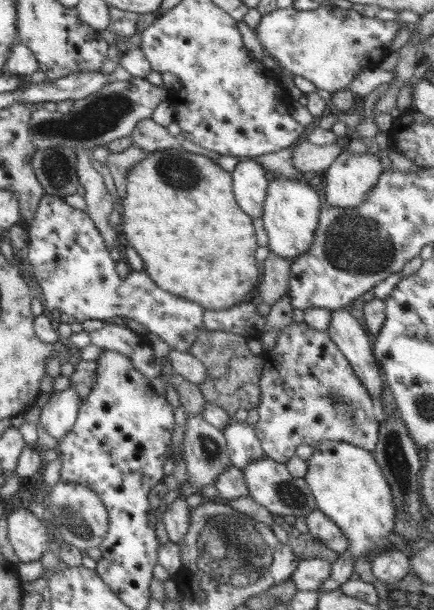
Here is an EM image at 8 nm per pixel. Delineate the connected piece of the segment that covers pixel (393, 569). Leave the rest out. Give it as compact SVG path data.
M386 550L371 560L374 579L385 581L386 585L397 583L411 571L410 558L400 550Z

